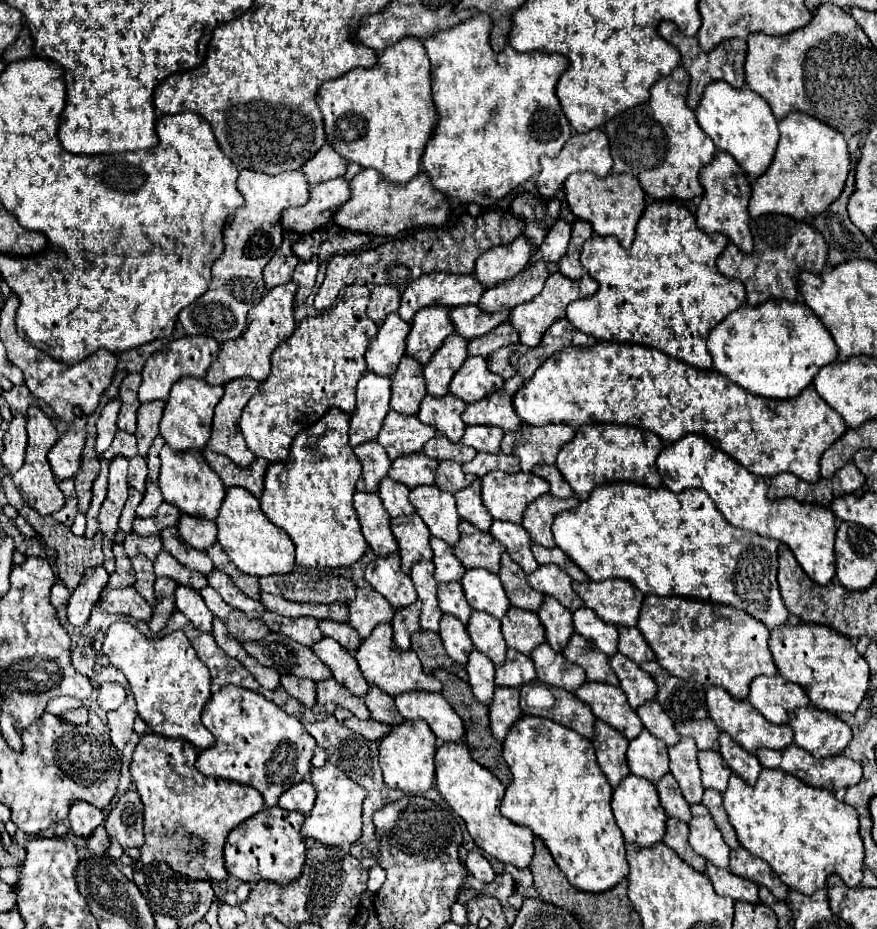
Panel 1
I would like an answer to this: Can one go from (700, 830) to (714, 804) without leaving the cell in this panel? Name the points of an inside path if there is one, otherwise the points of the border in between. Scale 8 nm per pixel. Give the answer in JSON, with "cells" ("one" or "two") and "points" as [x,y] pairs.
{"cells":"two","points":[[702,803],[711,813],[716,827],[721,831],[723,840],[725,840],[731,850]]}

